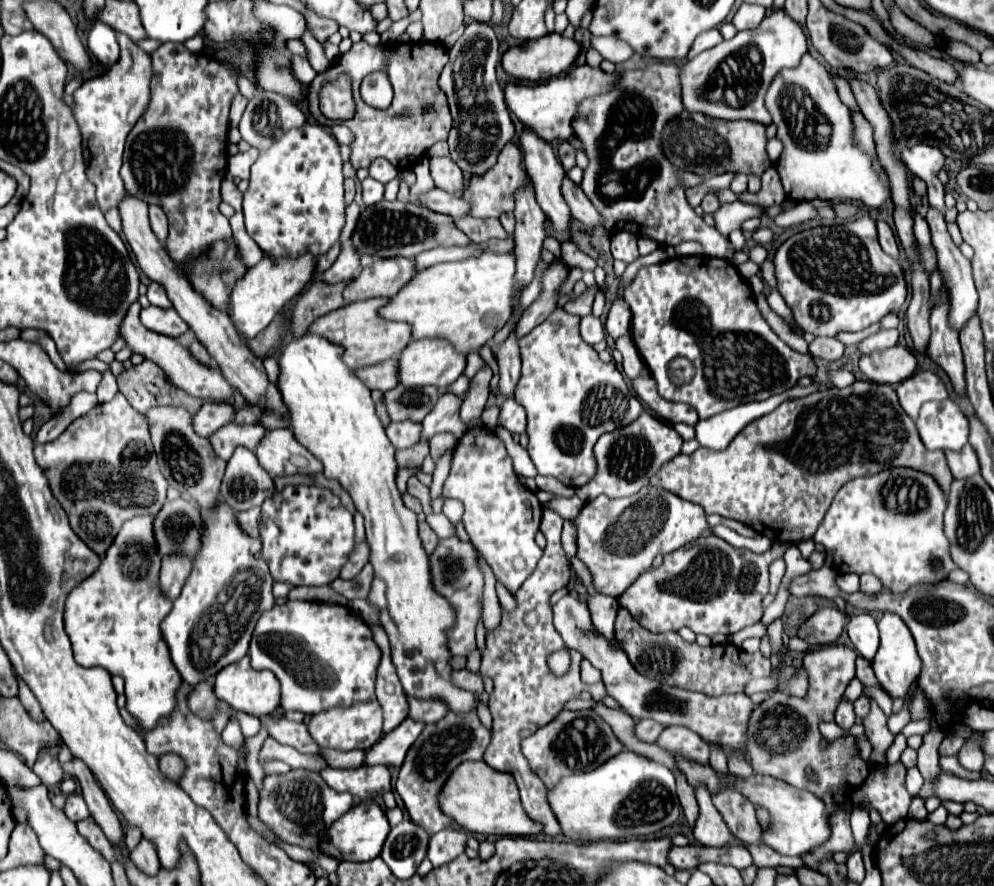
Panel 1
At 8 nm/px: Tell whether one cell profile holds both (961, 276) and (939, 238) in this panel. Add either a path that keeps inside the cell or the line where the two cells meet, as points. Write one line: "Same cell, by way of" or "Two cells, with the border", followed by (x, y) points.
Same cell, by way of (950, 259)

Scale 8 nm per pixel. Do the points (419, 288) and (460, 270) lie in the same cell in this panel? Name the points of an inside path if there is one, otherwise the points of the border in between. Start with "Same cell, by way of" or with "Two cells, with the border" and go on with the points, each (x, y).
Same cell, by way of (443, 286)

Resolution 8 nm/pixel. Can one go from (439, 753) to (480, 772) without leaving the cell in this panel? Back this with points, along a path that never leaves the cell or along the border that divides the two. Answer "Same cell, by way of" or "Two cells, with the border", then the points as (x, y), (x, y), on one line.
Two cells, with the border (454, 825), (454, 818), (448, 817), (442, 811), (439, 802), (442, 789), (445, 788), (449, 776), (461, 764), (465, 764), (468, 761), (483, 760)

